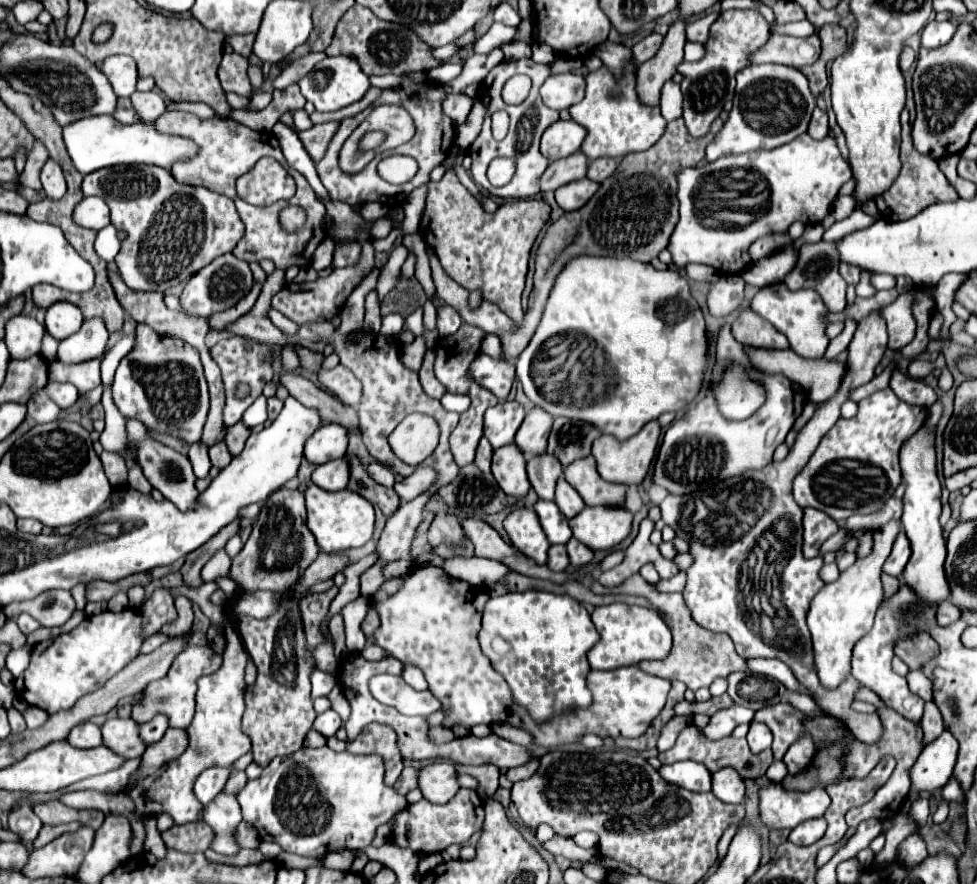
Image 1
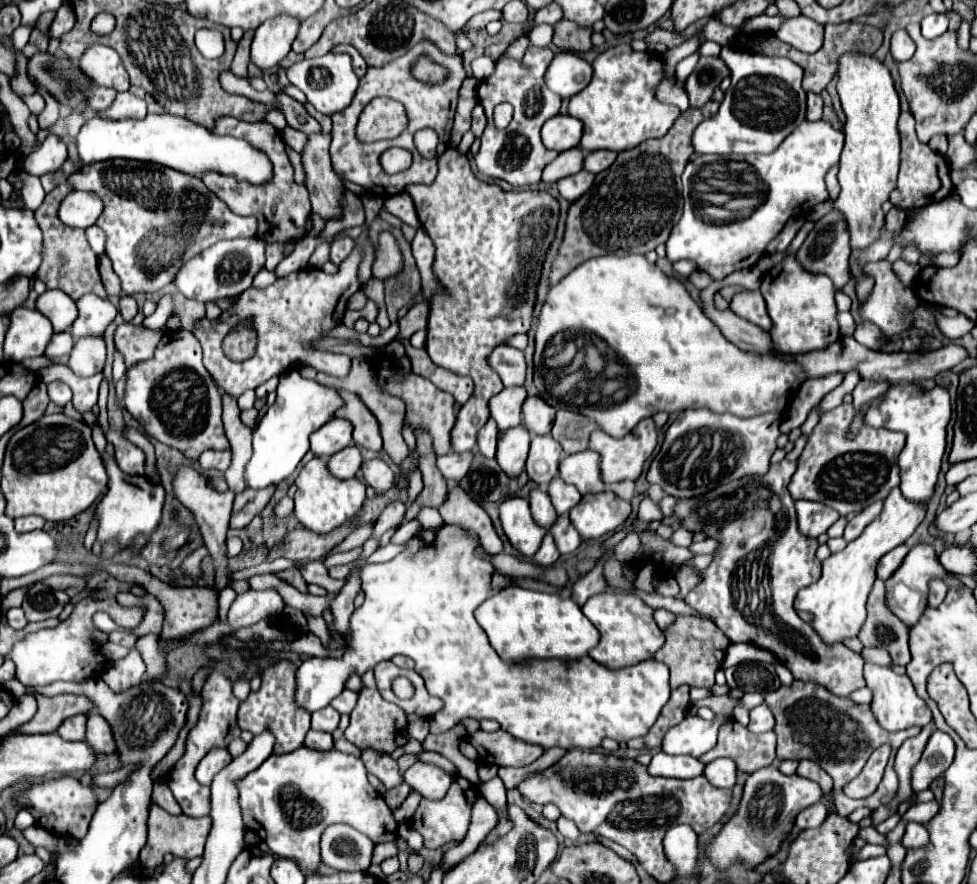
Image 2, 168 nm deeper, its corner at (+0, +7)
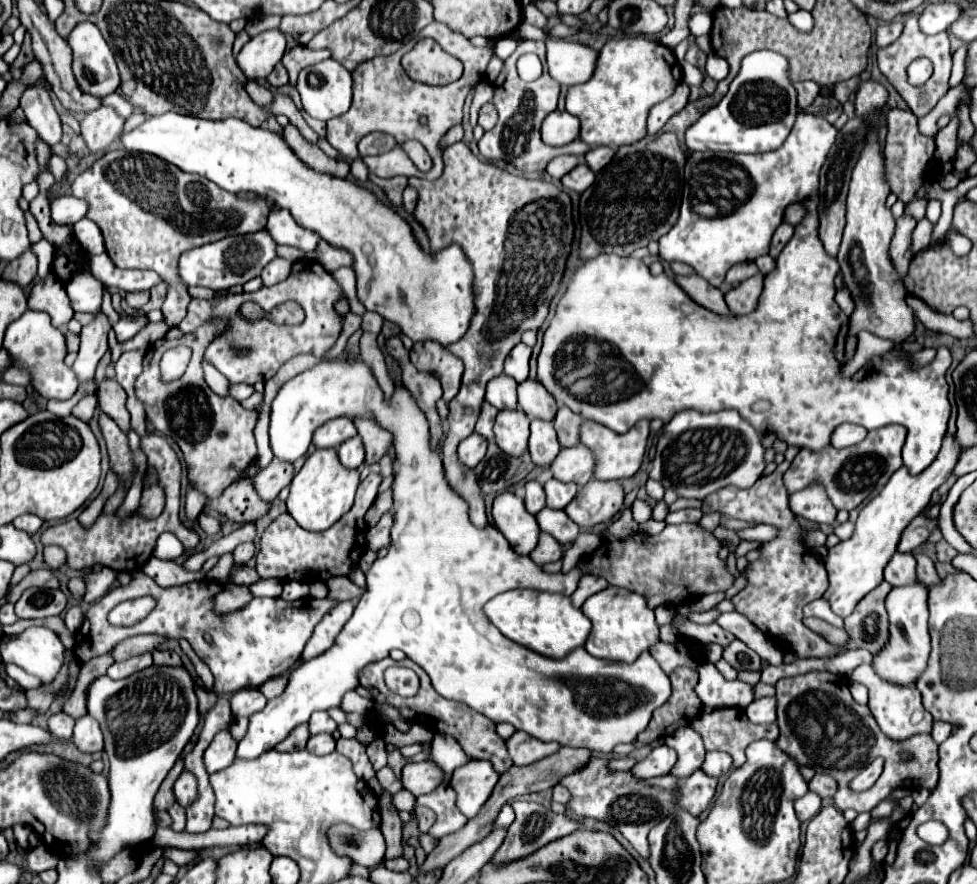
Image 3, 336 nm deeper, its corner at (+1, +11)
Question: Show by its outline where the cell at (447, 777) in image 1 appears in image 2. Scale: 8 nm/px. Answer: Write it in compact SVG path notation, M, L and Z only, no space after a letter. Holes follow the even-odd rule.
M418 761L404 773L404 781L426 799L442 799L452 783L452 777L438 765Z

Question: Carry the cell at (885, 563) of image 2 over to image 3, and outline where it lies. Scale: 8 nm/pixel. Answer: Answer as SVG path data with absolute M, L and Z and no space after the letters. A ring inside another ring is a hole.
M895 553L885 567L885 581L893 587L903 587L905 583L919 583L915 573L915 557L911 553Z

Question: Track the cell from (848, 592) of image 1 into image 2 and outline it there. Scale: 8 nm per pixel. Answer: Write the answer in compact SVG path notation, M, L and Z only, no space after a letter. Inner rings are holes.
M894 487L884 501L882 513L864 529L864 533L852 543L848 543L844 551L832 553L822 563L822 577L814 585L804 587L802 593L796 595L794 609L812 613L810 625L822 637L822 641L834 645L834 643L842 643L844 639L858 637L858 631L866 619L866 599L876 579L878 559L886 555L890 549L894 549L896 545L904 543L922 523L924 513L926 507L920 507L904 499L900 489Z

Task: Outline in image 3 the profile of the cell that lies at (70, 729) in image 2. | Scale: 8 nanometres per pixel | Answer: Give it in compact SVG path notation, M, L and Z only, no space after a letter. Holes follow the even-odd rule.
M59 711L59 713L53 713L47 721L47 727L49 731L57 737L57 739L63 739L63 741L69 741L71 735L73 735L73 727L75 727L75 719L69 717L67 713Z

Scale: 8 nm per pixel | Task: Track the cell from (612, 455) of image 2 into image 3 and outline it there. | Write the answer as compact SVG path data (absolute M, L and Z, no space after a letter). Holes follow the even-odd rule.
M643 419L639 421L631 431L619 435L611 429L607 429L605 425L599 425L595 421L583 421L581 423L581 443L585 447L589 447L595 455L595 479L601 481L609 481L609 479L627 479L631 475L637 473L637 469L643 463L643 455L645 455L645 447L647 447L647 437L649 437L649 421Z

